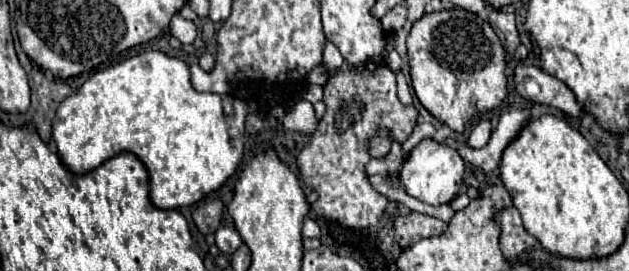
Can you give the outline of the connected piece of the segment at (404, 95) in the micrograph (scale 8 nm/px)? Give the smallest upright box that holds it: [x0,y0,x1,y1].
[396,73,412,107]

